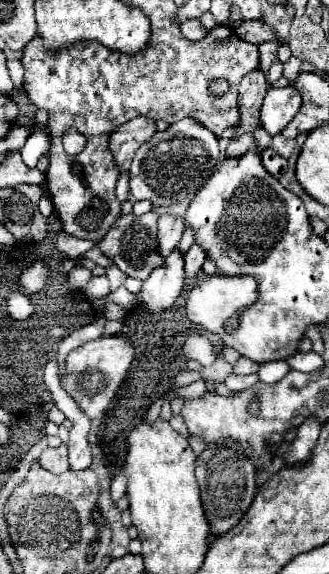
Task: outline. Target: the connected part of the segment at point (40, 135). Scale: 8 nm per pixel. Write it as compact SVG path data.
M36 128L32 132L32 136L26 140L26 144L22 146L20 154L22 154L22 160L26 166L34 168L38 158L44 154L44 150L50 148L50 136L48 136L48 130L46 128Z

